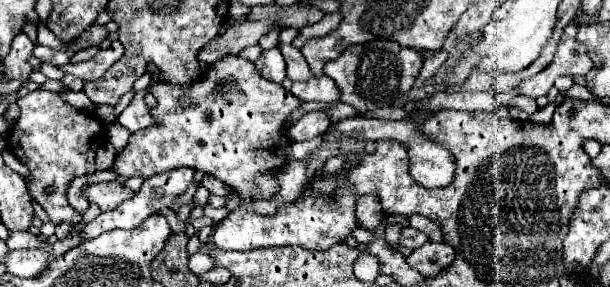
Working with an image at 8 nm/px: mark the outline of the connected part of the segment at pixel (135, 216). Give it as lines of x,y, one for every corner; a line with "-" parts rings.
174,168
174,170
168,170
168,172
162,172
162,174
156,174
156,176
150,176
144,180
140,192
122,202
118,208
110,210
110,212
102,212
98,218
94,218
92,222
88,222
88,226
84,228
84,238
90,240
90,238
96,238
104,232
110,232
110,230
116,230
116,228
124,228
124,230
132,230
136,228
138,224
142,224
148,216
164,210
164,208
170,208
180,222
188,222
190,220
190,212
192,212
192,206
190,204
184,204
184,202
178,202
178,196
182,196
188,188
188,184
192,182
194,178
194,168

